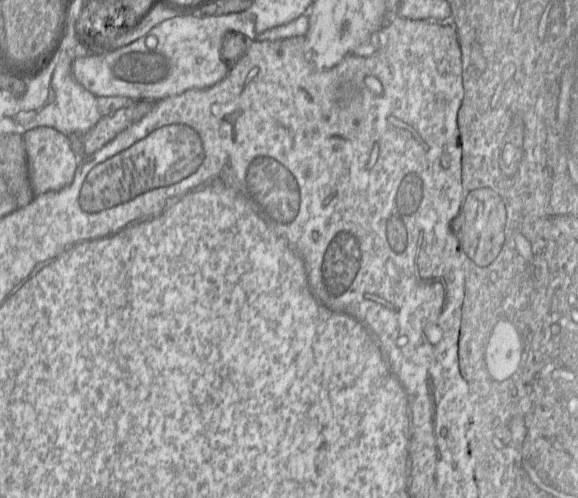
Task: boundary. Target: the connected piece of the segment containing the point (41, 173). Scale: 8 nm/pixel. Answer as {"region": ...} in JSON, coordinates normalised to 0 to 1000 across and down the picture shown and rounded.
{"region":[[[67,253],[40,269],[40,279],[59,398],[85,384],[106,382],[125,367],[138,319],[128,307],[114,271],[90,255]]]}

